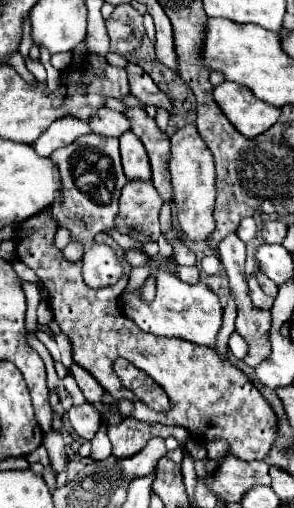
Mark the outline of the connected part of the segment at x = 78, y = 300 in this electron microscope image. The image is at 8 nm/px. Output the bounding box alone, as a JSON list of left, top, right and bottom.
[16,211,278,461]

